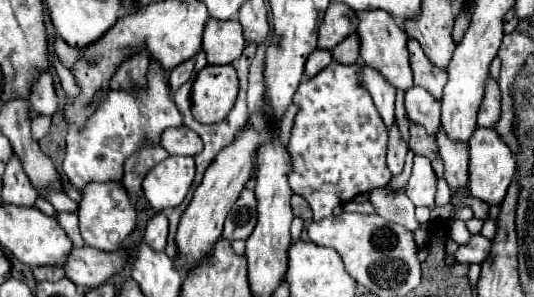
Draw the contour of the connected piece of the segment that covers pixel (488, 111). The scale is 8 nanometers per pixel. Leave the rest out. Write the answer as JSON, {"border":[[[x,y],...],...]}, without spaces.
{"border":[[[489,77],[485,81],[485,95],[479,107],[479,115],[477,115],[477,123],[481,127],[493,127],[499,121],[499,113],[501,113],[501,93],[499,93],[499,85],[493,77]]]}

